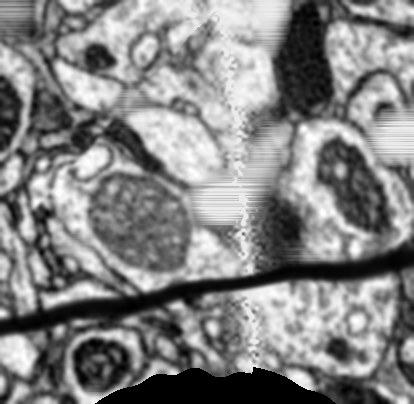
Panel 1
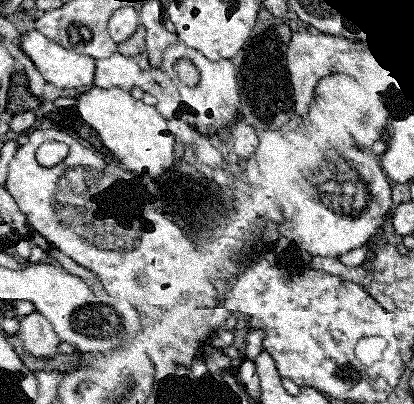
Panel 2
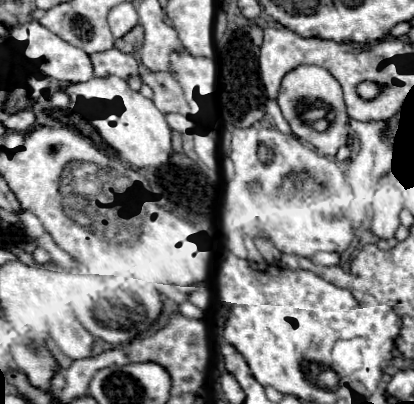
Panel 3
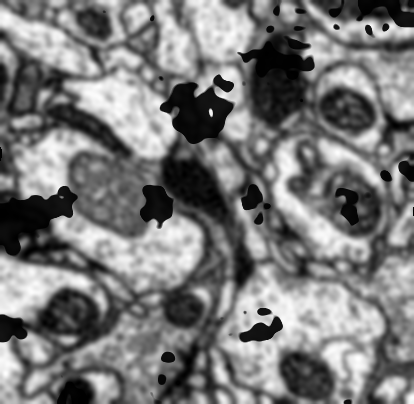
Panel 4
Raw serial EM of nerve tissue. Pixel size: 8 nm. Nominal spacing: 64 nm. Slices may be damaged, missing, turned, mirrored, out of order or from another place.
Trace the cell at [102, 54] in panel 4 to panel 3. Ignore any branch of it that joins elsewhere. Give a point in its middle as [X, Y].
[112, 62]

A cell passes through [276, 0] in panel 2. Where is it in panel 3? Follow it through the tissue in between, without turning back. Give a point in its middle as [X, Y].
[251, 10]

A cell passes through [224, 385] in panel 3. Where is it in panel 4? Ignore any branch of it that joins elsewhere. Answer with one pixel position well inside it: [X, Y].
[223, 401]

